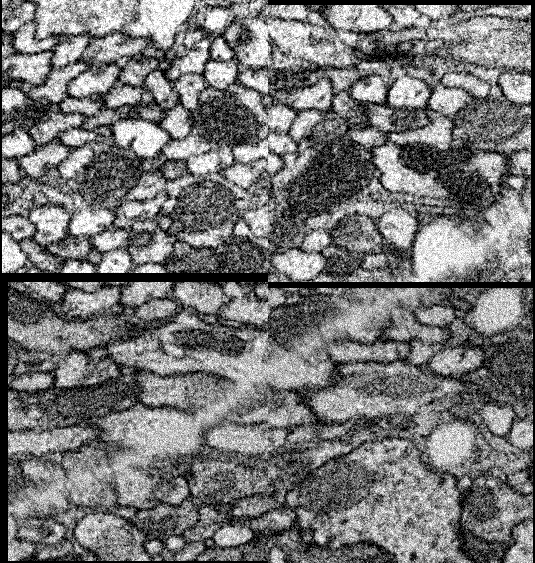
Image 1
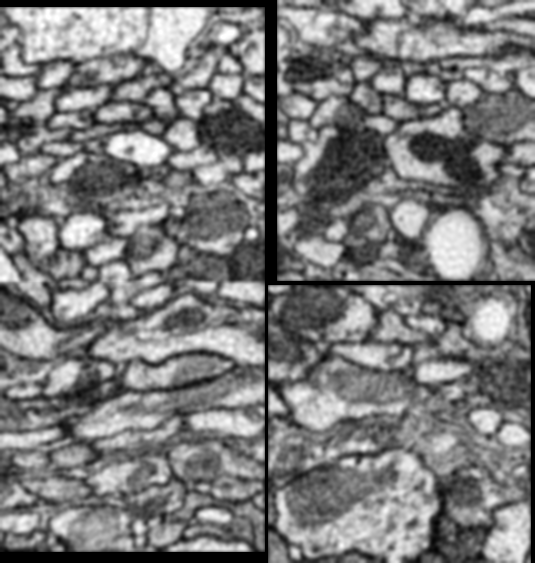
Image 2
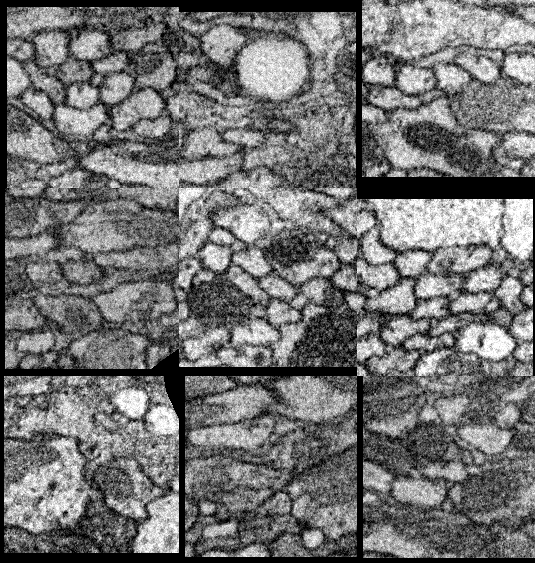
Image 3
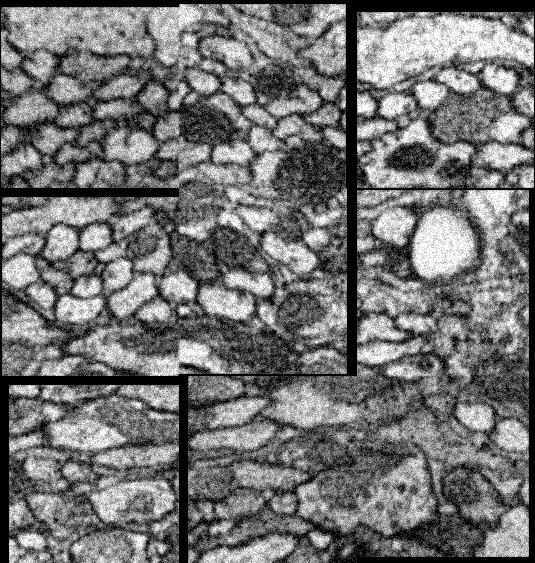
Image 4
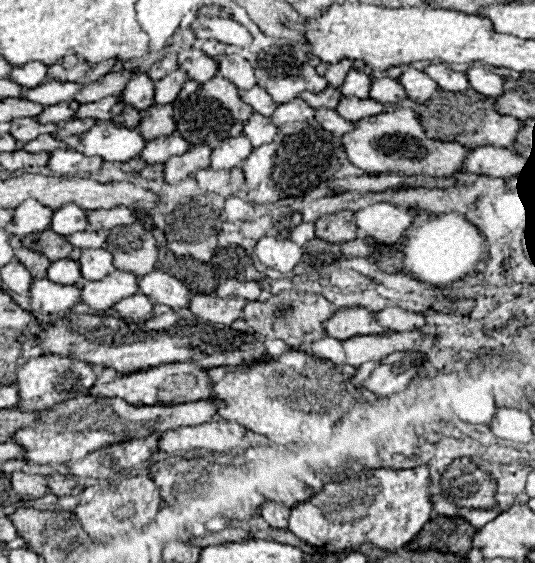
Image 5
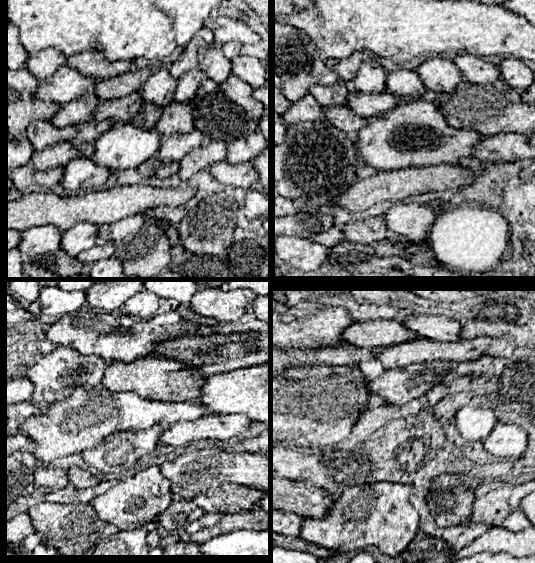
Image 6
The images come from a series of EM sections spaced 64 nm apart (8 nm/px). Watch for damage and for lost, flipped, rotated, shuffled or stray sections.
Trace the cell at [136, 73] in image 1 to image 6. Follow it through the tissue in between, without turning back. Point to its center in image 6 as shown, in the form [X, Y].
[133, 81]

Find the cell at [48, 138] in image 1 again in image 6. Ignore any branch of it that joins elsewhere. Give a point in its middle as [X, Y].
[41, 136]

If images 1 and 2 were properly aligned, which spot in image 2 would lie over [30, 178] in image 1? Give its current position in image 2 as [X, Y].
[20, 185]

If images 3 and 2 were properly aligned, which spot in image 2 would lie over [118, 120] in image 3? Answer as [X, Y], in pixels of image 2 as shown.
[110, 296]

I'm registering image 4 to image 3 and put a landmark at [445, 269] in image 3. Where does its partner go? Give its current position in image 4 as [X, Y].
[85, 73]

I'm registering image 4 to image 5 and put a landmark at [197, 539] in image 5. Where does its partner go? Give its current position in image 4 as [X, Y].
[202, 541]

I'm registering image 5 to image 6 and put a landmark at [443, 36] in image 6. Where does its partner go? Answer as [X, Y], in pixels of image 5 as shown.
[414, 45]

